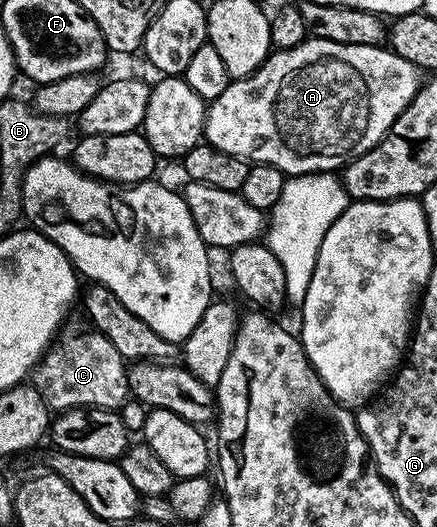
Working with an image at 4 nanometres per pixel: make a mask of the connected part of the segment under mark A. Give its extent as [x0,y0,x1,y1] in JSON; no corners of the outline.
[203,36,420,175]

